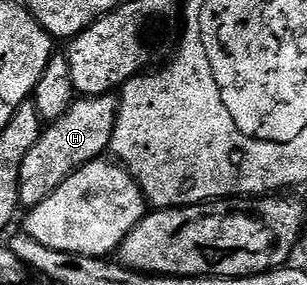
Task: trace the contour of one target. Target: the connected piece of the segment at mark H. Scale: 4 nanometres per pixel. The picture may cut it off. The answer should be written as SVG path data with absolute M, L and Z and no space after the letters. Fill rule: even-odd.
M113 93L77 97L67 109L67 113L63 113L63 117L52 120L42 130L39 141L31 145L31 153L23 157L19 200L22 208L39 205L39 201L50 195L72 171L79 170L92 159L102 158L110 150L117 124L118 106L118 96Z

